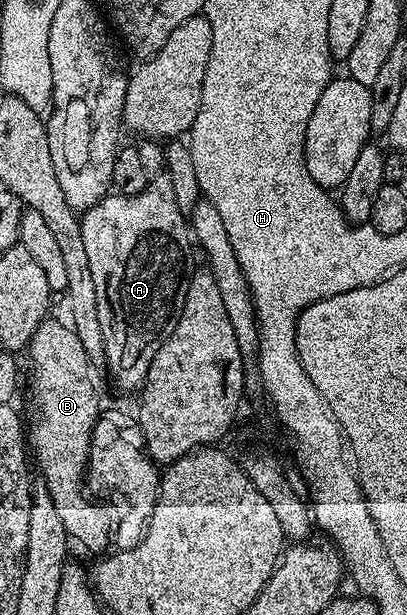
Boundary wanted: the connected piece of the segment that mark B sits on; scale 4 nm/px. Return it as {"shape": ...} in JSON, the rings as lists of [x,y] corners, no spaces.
{"shape":[[[44,321],[30,338],[30,394],[34,397],[35,418],[34,427],[28,430],[28,442],[37,473],[38,470],[42,473],[41,485],[48,488],[67,537],[78,540],[90,552],[102,554],[113,539],[114,516],[86,495],[92,432],[100,413],[98,390],[94,387],[94,378],[90,375],[92,363],[84,352],[84,344],[80,344],[80,336],[62,322]]]}

